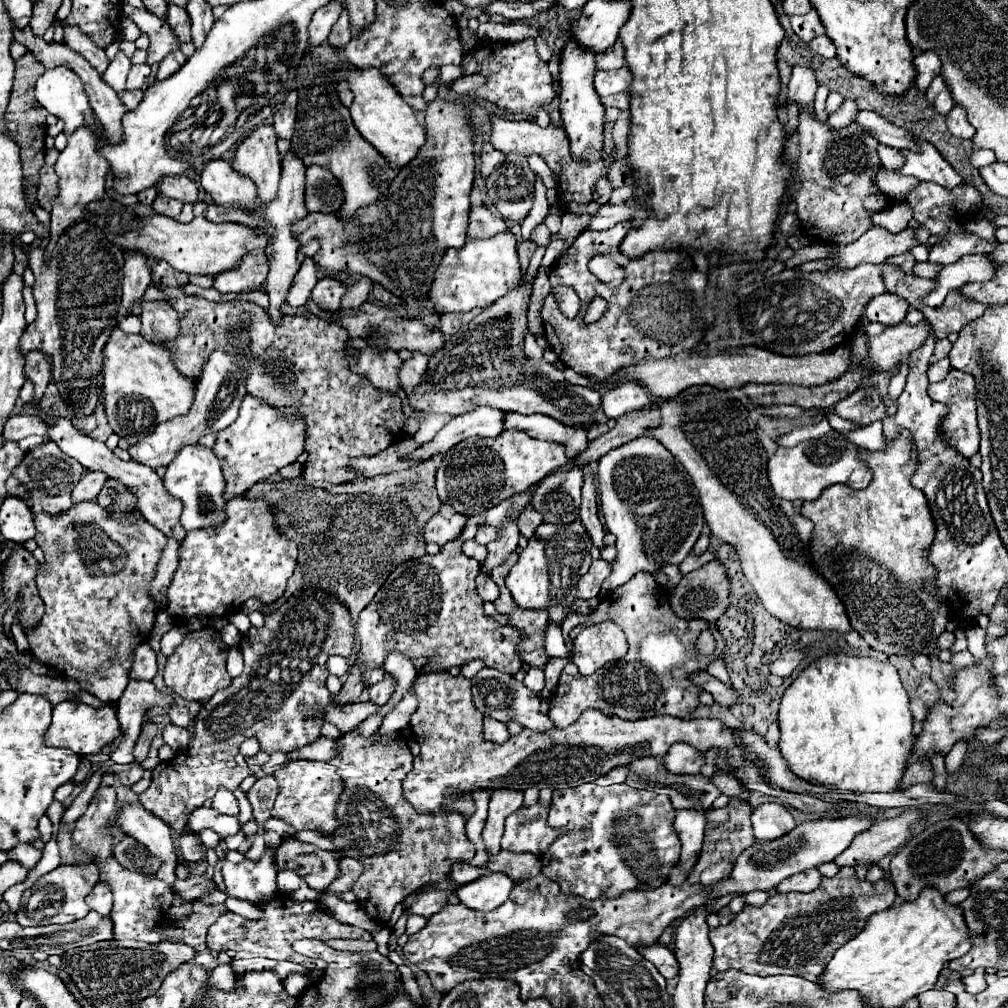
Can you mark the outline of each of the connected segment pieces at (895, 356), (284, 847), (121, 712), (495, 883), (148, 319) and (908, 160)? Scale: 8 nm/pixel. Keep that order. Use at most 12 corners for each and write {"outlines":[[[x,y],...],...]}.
{"outlines":[[[925,322],[869,336],[869,366],[889,372],[927,338]],[[287,838],[279,868],[323,892],[337,878],[337,854]],[[129,680],[117,702],[123,728],[109,760],[129,764],[145,712],[173,704],[151,682]],[[491,872],[461,886],[467,908],[489,912],[509,898],[513,878]],[[143,302],[141,334],[155,344],[179,334],[167,302]],[[925,140],[903,150],[897,170],[917,180],[955,188],[963,178]]]}

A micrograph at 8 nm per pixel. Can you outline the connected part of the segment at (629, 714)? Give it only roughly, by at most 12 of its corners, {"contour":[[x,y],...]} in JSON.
{"contour":[[649,572],[609,592],[583,626],[625,632],[617,664],[563,668],[549,718],[587,708],[623,720],[687,718],[707,620],[679,618]]}

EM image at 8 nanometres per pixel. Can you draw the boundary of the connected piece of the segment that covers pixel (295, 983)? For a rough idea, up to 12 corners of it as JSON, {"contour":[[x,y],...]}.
{"contour":[[289,974],[285,990],[299,996],[311,984],[305,974]]}

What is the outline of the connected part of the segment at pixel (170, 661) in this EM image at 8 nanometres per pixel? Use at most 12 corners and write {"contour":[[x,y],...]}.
{"contour":[[217,630],[187,632],[167,658],[165,686],[209,700],[231,684]]}

